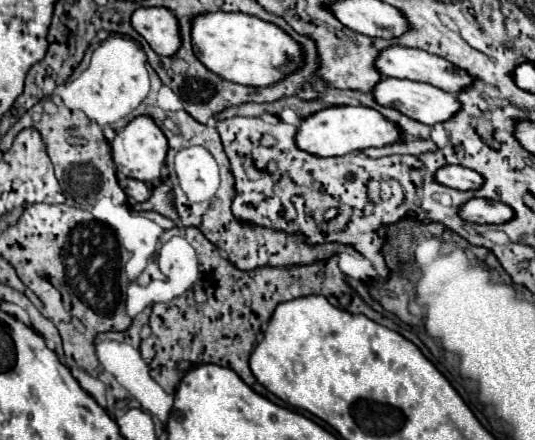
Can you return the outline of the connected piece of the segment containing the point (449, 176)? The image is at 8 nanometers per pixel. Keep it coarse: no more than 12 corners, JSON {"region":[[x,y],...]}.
{"region":[[444,166],[436,180],[456,190],[478,190],[480,174],[464,166]]}

